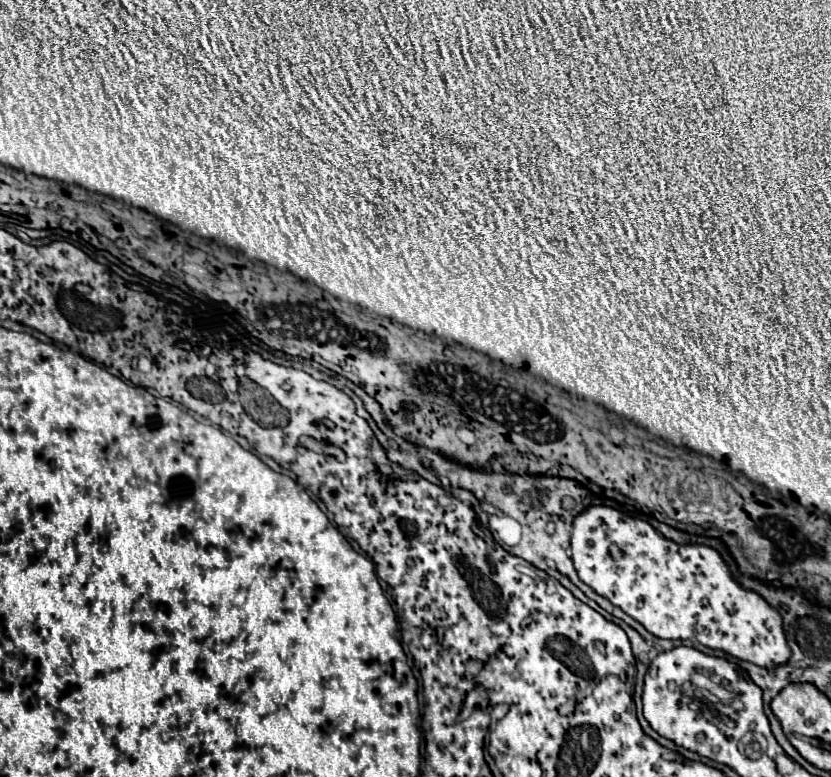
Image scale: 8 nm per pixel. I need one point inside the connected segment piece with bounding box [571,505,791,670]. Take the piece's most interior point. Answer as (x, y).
(677, 592)

